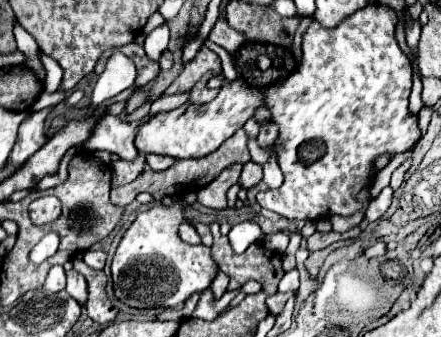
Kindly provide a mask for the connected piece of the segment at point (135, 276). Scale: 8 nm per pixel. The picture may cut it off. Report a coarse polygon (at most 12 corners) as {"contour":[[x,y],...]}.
{"contour":[[183,202],[141,212],[111,264],[117,300],[175,308],[217,276],[177,228]]}

